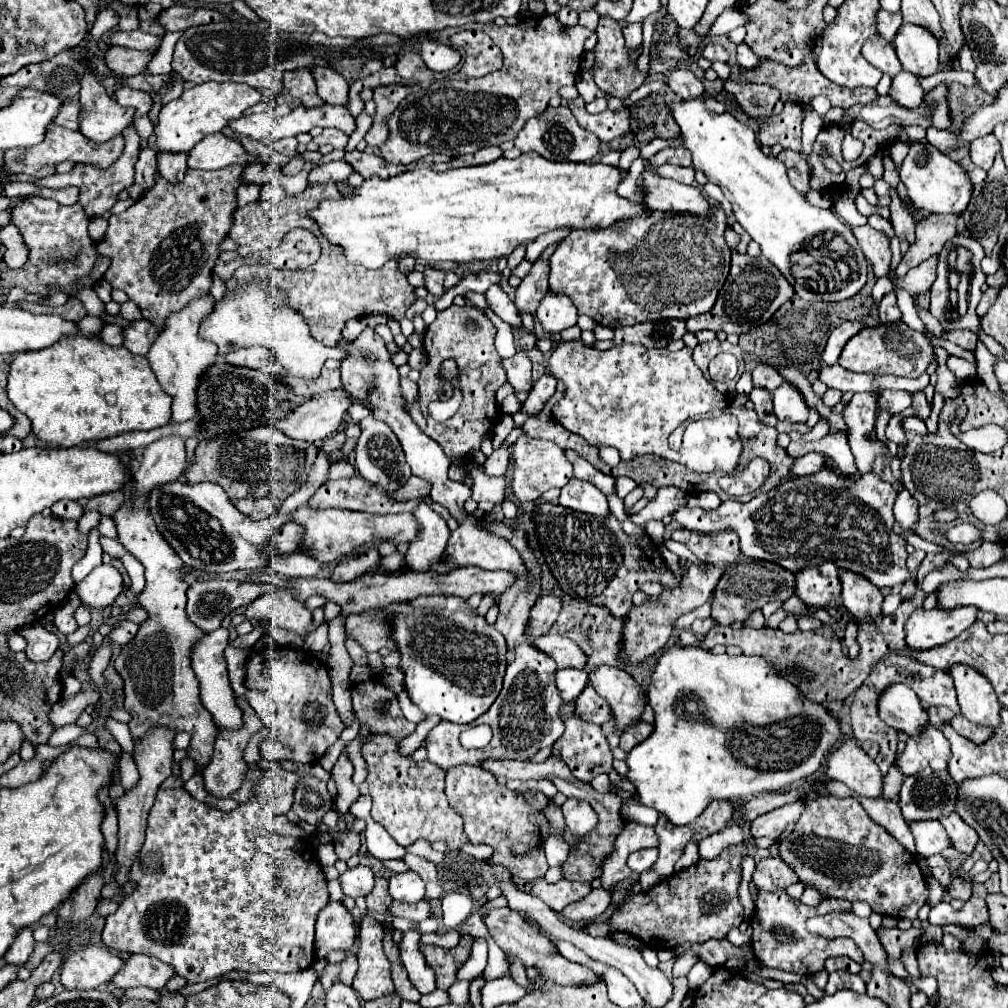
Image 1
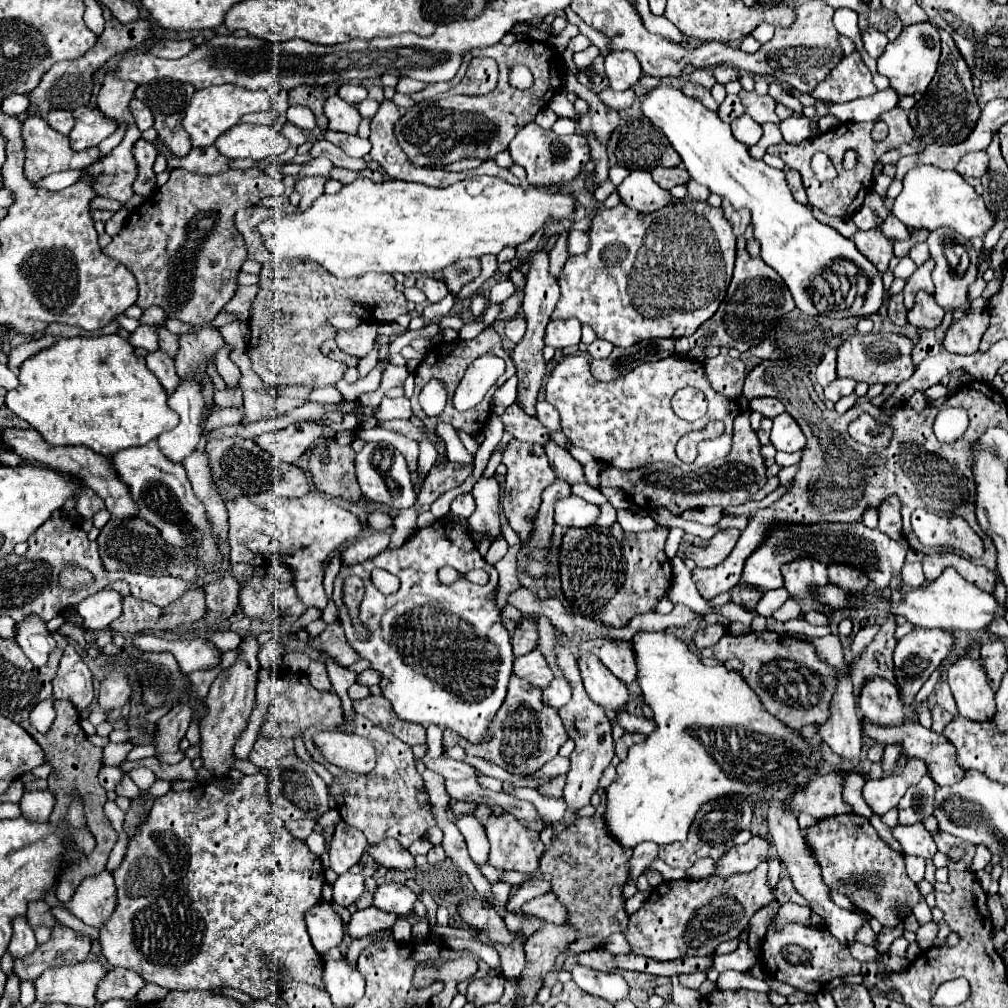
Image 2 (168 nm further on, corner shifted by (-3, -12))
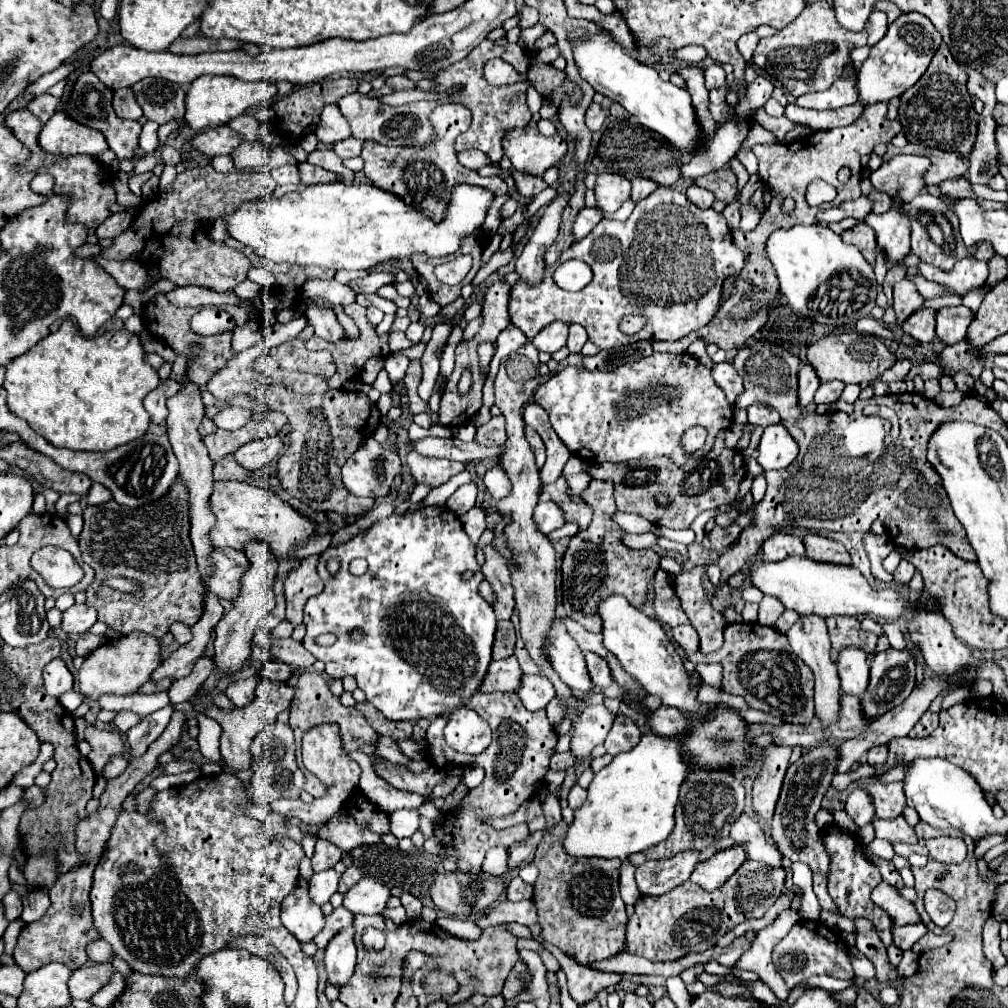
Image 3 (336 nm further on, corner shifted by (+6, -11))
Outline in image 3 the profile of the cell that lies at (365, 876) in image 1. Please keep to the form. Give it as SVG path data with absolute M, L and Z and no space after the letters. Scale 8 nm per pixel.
M324 870L324 872L312 874L312 878L308 880L310 900L318 906L328 902L330 896L338 890L338 880L340 880L340 874L336 870Z

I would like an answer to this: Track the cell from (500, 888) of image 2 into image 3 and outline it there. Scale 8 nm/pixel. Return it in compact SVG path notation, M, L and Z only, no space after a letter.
M494 846L494 848L490 848L490 850L486 852L482 870L488 872L488 874L504 874L504 870L506 870L506 862L508 862L506 848L502 848L502 846Z

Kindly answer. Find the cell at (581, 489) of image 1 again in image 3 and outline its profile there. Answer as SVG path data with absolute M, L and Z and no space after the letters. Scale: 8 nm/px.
M552 500L538 502L534 508L534 522L542 534L548 534L564 524L564 514Z

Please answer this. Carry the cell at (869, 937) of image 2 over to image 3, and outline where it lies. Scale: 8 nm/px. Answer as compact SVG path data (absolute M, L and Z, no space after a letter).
M822 744L816 746L814 750L806 750L794 764L788 766L786 776L784 776L784 784L782 784L782 792L774 810L774 818L770 824L770 834L772 840L776 842L776 846L782 848L782 854L788 860L800 860L804 864L810 866L812 876L814 876L814 894L820 900L820 906L830 910L830 912L840 915L838 907L828 894L828 872L830 872L830 854L824 848L824 840L822 840L822 832L818 830L814 816L820 810L822 798L830 788L830 782L836 774L836 766L838 766L838 758L840 758L840 750L836 744Z

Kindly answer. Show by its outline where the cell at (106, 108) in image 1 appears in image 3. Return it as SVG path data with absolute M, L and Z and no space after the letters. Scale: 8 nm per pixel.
M56 112L40 130L38 144L44 152L56 156L70 154L102 154L108 150L106 138L98 130L88 130L78 122L72 122L64 112Z

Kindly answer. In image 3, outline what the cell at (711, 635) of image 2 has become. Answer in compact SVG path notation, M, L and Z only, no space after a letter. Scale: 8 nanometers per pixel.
M690 624L686 626L676 626L672 628L672 638L680 644L680 648L686 652L686 656L692 656L698 650L698 634Z

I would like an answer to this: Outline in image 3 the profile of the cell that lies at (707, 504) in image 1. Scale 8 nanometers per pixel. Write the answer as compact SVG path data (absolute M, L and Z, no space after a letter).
M560 500L556 504L564 512L564 522L578 524L580 530L584 530L586 524L592 520L592 508L588 504L572 504L572 502L566 502L566 500Z

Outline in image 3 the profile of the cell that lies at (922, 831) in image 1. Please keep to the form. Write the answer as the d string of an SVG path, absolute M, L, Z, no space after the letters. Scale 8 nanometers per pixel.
M904 816L890 818L890 820L874 818L872 826L876 830L876 838L884 838L884 840L890 840L890 842L902 840L902 842L910 842L910 844L918 842L918 838L914 834L914 828L904 820Z

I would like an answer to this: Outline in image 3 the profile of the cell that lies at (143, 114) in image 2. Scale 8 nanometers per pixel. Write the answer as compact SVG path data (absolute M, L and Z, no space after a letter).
M132 88L116 90L112 104L114 104L116 116L120 116L120 118L128 118L128 120L140 120L142 118L142 110L136 102L136 94Z

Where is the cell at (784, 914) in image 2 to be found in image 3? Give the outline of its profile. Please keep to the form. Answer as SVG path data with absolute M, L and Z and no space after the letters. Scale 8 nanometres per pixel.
M784 910L770 926L766 926L764 930L758 932L752 948L738 960L736 968L738 970L752 970L760 976L760 980L764 984L770 986L770 990L782 1000L786 1002L788 994L790 994L790 988L786 986L786 982L782 980L782 976L778 974L770 954L772 954L772 948L786 936L786 932L798 922L798 914L794 910Z

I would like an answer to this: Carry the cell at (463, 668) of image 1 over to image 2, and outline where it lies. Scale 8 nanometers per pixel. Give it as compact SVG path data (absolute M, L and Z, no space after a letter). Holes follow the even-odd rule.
M437 519L437 523L433 523L431 527L417 529L413 535L407 537L403 547L395 551L385 549L383 553L379 553L377 557L365 563L359 563L353 567L341 567L341 573L335 579L335 591L333 591L333 601L339 607L339 621L345 629L347 641L355 647L355 651L363 659L369 659L373 669L383 673L383 681L379 685L383 689L385 699L391 701L399 719L409 723L419 723L423 727L431 723L439 725L441 729L449 727L457 731L461 737L469 739L471 743L481 743L489 739L487 727L507 695L507 683L513 673L513 659L515 659L509 633L499 623L501 611L495 609L495 601L491 599L495 585L497 585L495 567L489 565L479 555L473 539L461 525L455 525L445 519ZM445 565L455 567L463 575L471 569L485 569L489 573L489 583L475 585L467 579L459 579L451 585L443 585L437 579L437 571ZM373 567L381 567L401 579L401 587L395 595L383 595L379 589L375 589L375 585L371 583ZM351 575L361 577L365 585L365 597L359 605L359 621L367 629L367 641L361 641L359 631L351 623L349 609L343 601L343 583Z

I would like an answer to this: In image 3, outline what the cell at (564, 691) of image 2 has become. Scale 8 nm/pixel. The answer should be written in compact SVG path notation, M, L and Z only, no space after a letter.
M538 674L538 676L522 676L516 694L520 696L522 704L528 710L542 710L556 696L556 690L546 676Z

